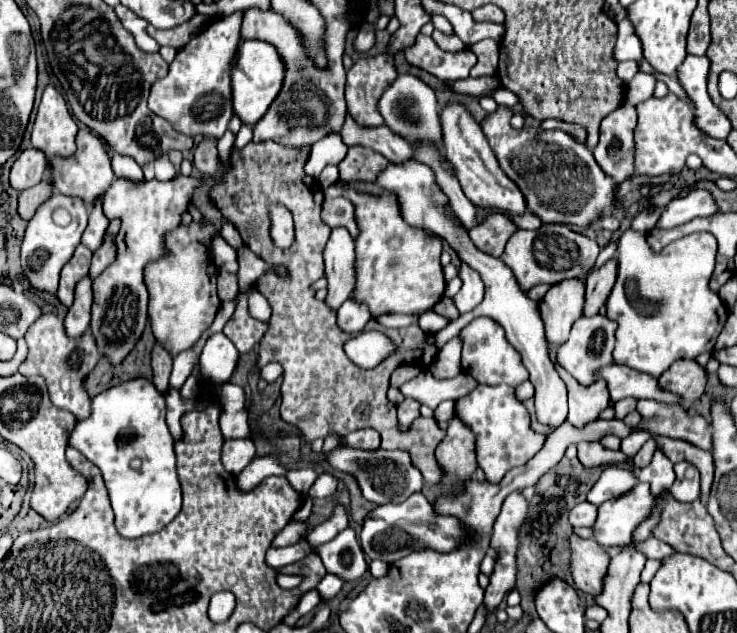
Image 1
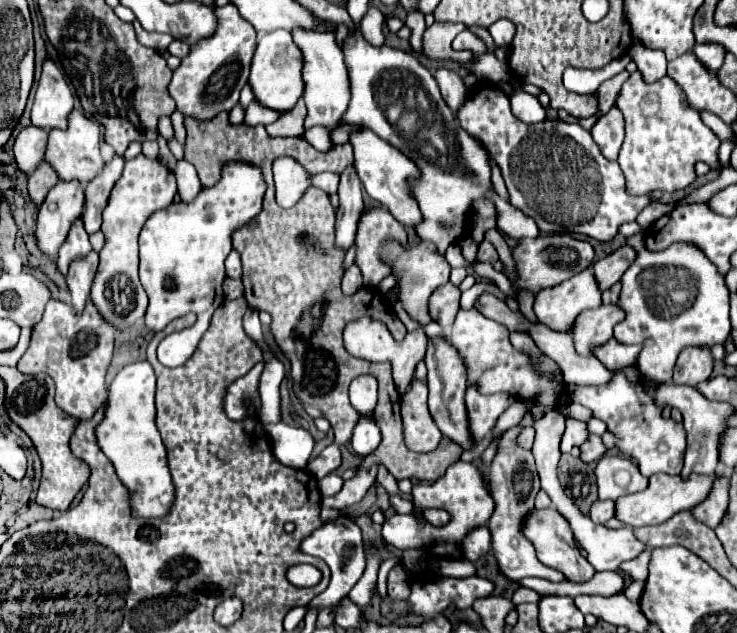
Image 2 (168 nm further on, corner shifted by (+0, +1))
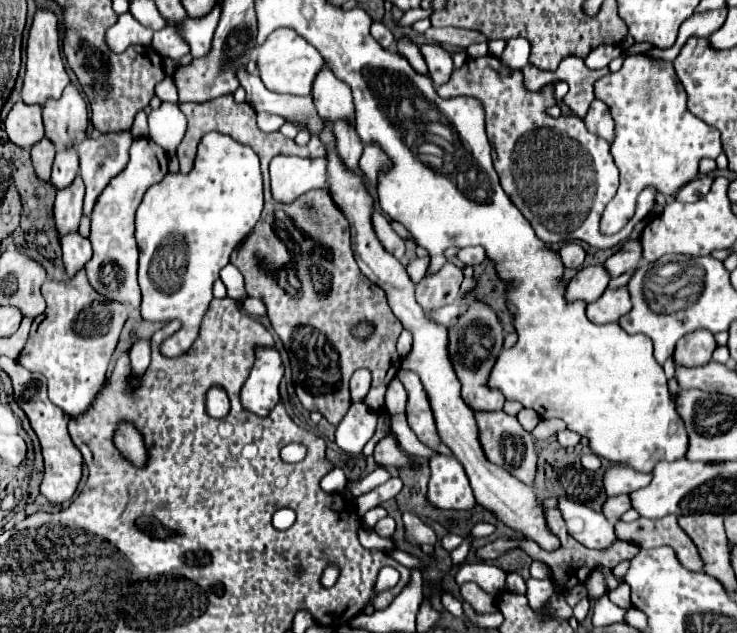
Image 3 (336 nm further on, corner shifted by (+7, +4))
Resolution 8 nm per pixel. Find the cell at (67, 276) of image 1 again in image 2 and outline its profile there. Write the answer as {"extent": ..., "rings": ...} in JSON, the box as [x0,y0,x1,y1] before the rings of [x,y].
{"extent":[58,222,92,276],"rings":[[[76,222],[64,242],[64,246],[60,248],[60,258],[58,258],[58,270],[62,272],[62,276],[68,274],[68,268],[72,264],[72,260],[78,260],[80,256],[88,256],[88,252],[92,252],[92,246],[88,242],[88,234],[82,226],[82,222]]]}

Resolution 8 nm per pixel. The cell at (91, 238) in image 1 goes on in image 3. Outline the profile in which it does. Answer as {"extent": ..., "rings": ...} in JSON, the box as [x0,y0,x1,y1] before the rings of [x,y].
{"extent":[77,131,133,215],"rings":[[[131,131],[125,133],[103,133],[97,139],[85,137],[77,147],[81,177],[85,181],[85,205],[83,213],[91,215],[91,209],[99,197],[99,193],[107,187],[107,183],[125,169],[129,161],[129,145],[133,143]]]}

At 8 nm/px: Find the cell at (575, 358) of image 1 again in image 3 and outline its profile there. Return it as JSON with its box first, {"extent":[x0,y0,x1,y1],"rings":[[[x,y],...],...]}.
{"extent":[587,287,631,323],"rings":[[[619,287],[619,289],[607,289],[597,301],[587,305],[587,317],[593,323],[613,323],[619,321],[621,315],[629,313],[631,309],[631,297],[627,287]]]}

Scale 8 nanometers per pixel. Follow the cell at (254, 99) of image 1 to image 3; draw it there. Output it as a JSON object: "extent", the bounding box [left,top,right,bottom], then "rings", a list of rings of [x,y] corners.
{"extent":[257,29,325,95],"rings":[[[277,29],[273,31],[267,41],[257,47],[257,65],[261,71],[261,81],[269,91],[275,93],[291,93],[291,95],[311,95],[313,81],[317,73],[323,69],[325,61],[305,37],[293,33],[293,29]]]}

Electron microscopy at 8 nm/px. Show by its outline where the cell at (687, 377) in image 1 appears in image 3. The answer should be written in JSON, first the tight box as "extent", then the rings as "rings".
{"extent":[673,329,717,367],"rings":[[[697,329],[693,333],[687,333],[677,341],[673,359],[677,365],[687,365],[687,367],[699,367],[711,361],[711,353],[717,347],[713,333],[707,329]]]}

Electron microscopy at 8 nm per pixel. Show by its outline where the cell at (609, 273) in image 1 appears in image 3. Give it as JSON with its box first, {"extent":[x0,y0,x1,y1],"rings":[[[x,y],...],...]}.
{"extent":[605,241,641,277],"rings":[[[627,241],[613,257],[607,259],[605,267],[607,267],[609,275],[619,277],[627,271],[637,269],[639,261],[641,261],[641,243],[639,241]]]}

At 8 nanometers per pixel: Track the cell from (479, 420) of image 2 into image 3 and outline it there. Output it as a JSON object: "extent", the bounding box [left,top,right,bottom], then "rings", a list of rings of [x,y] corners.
{"extent":[449,297,505,411],"rings":[[[475,297],[471,305],[467,305],[465,313],[461,313],[461,317],[457,317],[457,321],[453,323],[453,329],[449,329],[449,359],[453,363],[457,379],[461,381],[461,397],[471,409],[493,411],[501,409],[505,403],[503,393],[499,389],[489,389],[487,385],[489,373],[503,349],[503,337],[505,329],[497,313],[479,297]]]}

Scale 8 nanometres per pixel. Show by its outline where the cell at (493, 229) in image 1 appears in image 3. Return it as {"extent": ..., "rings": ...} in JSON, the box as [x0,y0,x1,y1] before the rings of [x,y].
{"extent":[457,247,485,265],"rings":[[[465,247],[457,253],[459,265],[481,265],[485,261],[485,249],[483,247]]]}

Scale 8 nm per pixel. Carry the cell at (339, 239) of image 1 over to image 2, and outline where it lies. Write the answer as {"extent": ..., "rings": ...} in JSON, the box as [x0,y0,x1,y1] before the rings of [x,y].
{"extent":[336,166,364,252],"rings":[[[352,166],[340,174],[340,206],[336,210],[336,246],[348,252],[354,246],[356,224],[364,210],[362,202],[362,184]]]}

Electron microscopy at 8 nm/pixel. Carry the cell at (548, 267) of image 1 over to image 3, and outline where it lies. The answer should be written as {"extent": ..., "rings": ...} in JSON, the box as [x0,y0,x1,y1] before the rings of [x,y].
{"extent":[559,243,585,269],"rings":[[[563,243],[561,249],[559,249],[561,257],[563,257],[563,265],[567,269],[579,269],[583,265],[583,259],[585,259],[585,251],[581,245],[577,243]]]}

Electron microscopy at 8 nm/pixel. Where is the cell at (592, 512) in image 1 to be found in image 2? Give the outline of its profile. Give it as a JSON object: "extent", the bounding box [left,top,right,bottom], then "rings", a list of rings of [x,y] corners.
{"extent":[588,500,614,524],"rings":[[[598,500],[592,504],[588,516],[594,524],[604,524],[606,520],[610,520],[614,514],[614,502],[612,500]]]}

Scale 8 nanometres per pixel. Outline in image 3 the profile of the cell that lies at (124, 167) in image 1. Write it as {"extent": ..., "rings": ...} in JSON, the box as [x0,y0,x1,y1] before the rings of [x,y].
{"extent":[131,111,147,139],"rings":[[[145,111],[137,113],[135,123],[133,123],[133,127],[131,127],[131,133],[133,133],[135,139],[137,139],[137,137],[147,137],[147,115],[145,115]]]}

